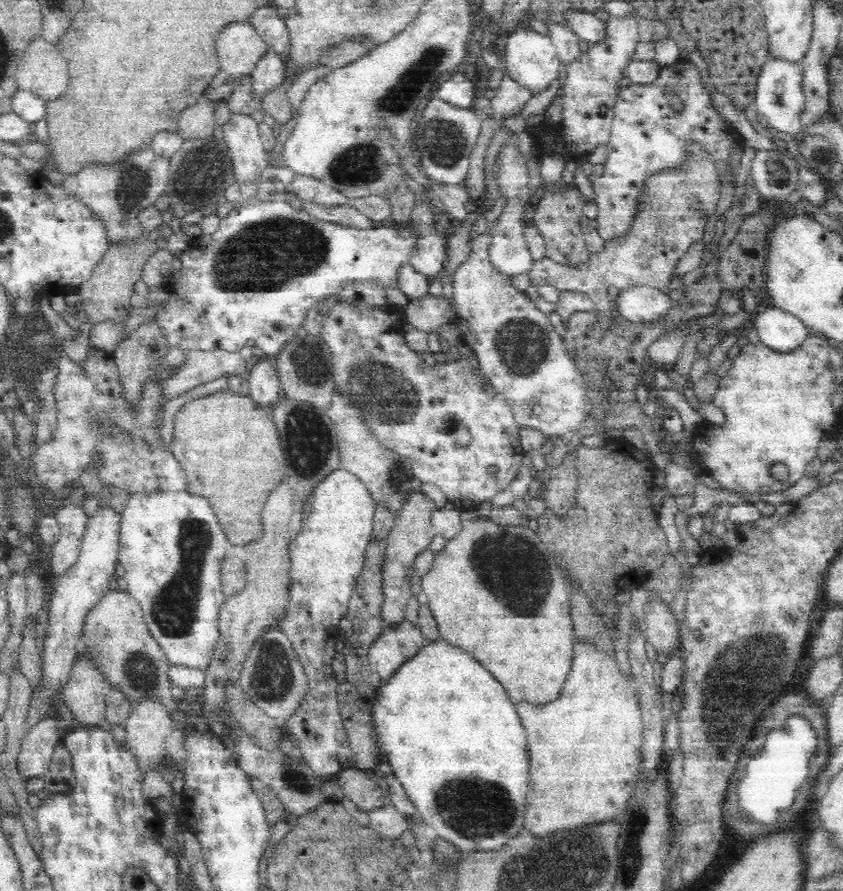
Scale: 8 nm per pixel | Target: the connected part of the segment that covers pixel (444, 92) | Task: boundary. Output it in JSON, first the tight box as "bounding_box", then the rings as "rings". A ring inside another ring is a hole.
{"bounding_box":[434,68,474,108],"rings":[[[460,68],[437,84],[434,96],[454,107],[469,108],[473,100],[474,80],[468,69]]]}

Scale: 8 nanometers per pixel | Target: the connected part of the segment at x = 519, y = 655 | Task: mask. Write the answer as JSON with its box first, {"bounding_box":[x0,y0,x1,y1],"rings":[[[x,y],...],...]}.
{"bounding_box":[421,511,572,704],"rings":[[[462,511],[463,517],[462,530],[454,537],[447,539],[440,550],[434,551],[433,563],[430,570],[427,570],[421,576],[423,590],[427,594],[427,603],[436,619],[439,633],[450,644],[457,644],[466,648],[470,654],[474,654],[494,676],[506,686],[512,702],[518,700],[528,700],[532,704],[544,704],[560,694],[562,682],[570,670],[572,662],[572,628],[571,612],[569,611],[568,591],[562,575],[562,569],[558,567],[558,562],[554,558],[554,552],[547,541],[541,539],[534,530],[531,530],[526,524],[509,525],[500,524],[490,518],[477,517],[472,511]]]}

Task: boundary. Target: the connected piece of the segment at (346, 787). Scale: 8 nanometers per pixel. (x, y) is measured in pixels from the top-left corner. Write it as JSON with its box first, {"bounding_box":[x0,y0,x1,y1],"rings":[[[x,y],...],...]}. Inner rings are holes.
{"bounding_box":[334,766,388,814],"rings":[[[350,766],[342,769],[334,780],[344,796],[368,814],[373,809],[381,808],[388,801],[377,780],[360,768]]]}

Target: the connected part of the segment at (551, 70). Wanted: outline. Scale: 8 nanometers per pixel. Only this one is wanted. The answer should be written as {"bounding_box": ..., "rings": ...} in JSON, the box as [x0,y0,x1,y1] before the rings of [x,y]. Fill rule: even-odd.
{"bounding_box":[507,27,559,94],"rings":[[[519,27],[511,29],[507,61],[510,74],[534,94],[546,89],[558,75],[559,60],[551,38],[534,29],[526,30]]]}

